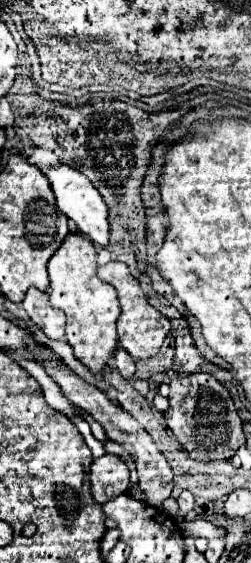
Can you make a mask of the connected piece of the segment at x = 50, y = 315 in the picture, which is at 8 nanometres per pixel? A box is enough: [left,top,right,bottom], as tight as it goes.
[20,287,64,339]

